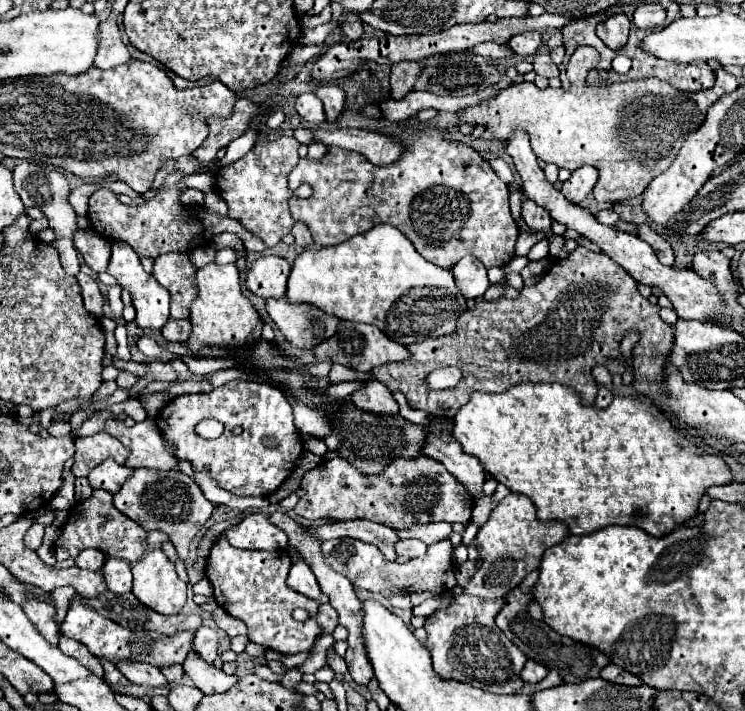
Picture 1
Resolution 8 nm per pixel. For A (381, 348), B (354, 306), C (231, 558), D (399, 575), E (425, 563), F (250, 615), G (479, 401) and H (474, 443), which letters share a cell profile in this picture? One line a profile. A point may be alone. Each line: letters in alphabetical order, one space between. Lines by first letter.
A
B
C F
D E
G H

